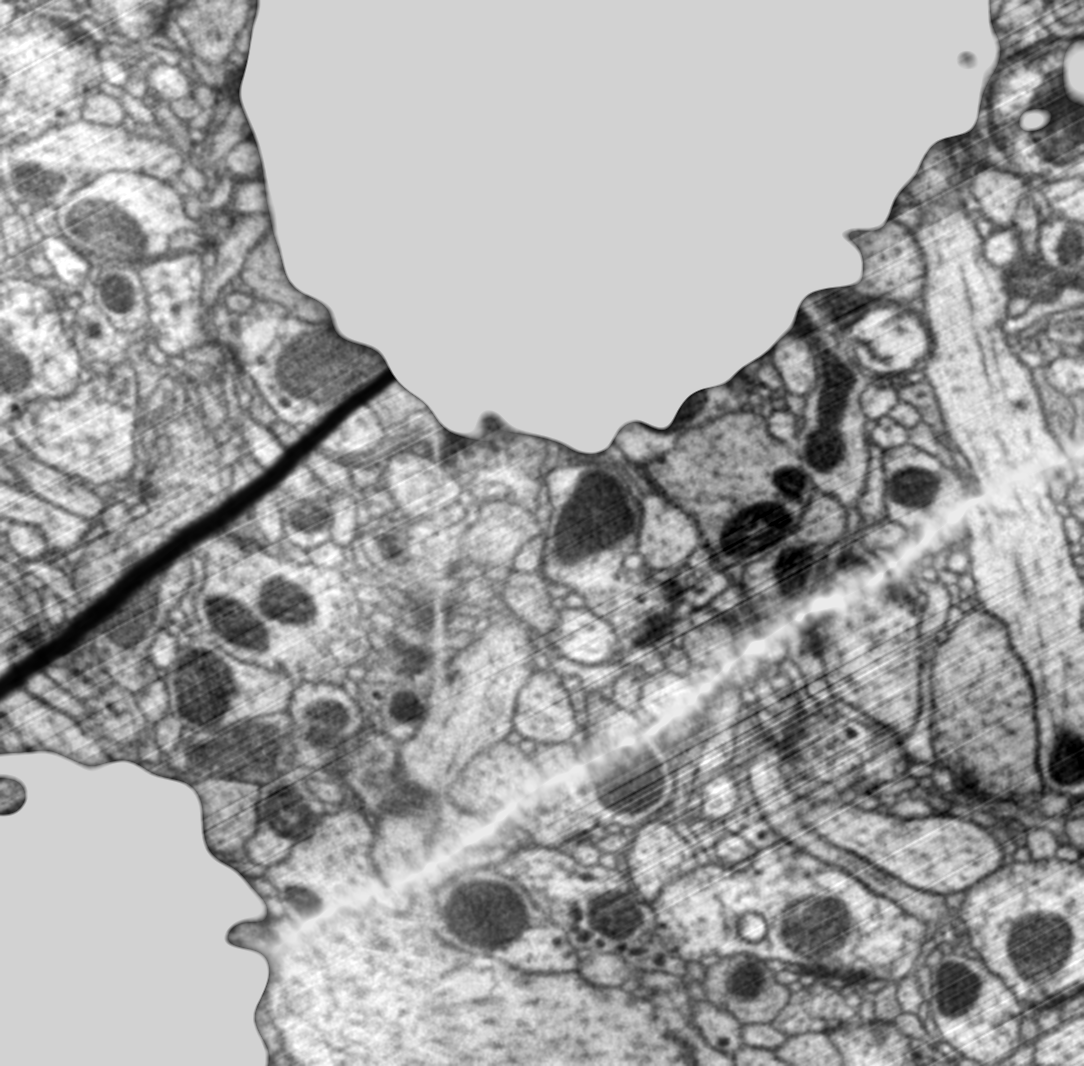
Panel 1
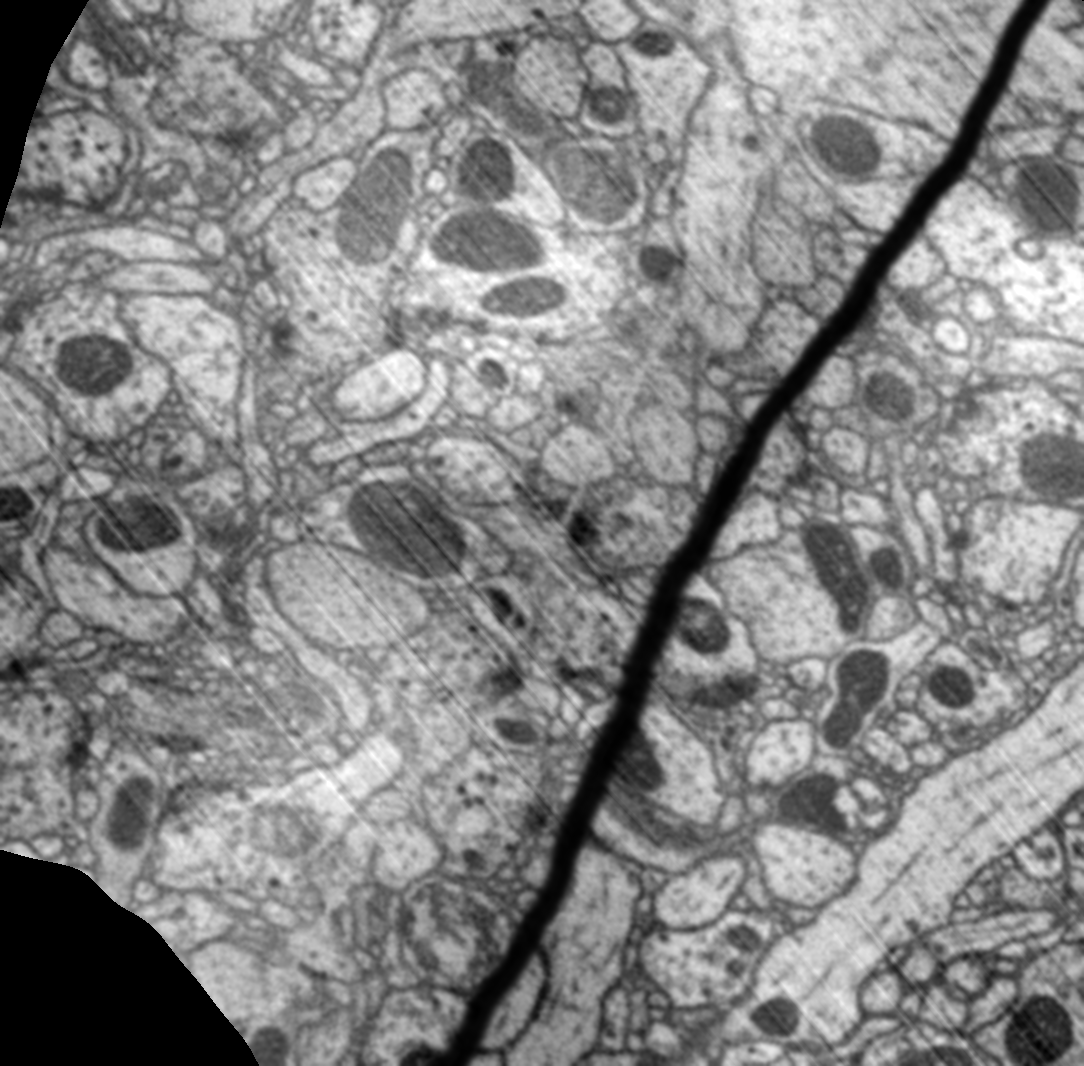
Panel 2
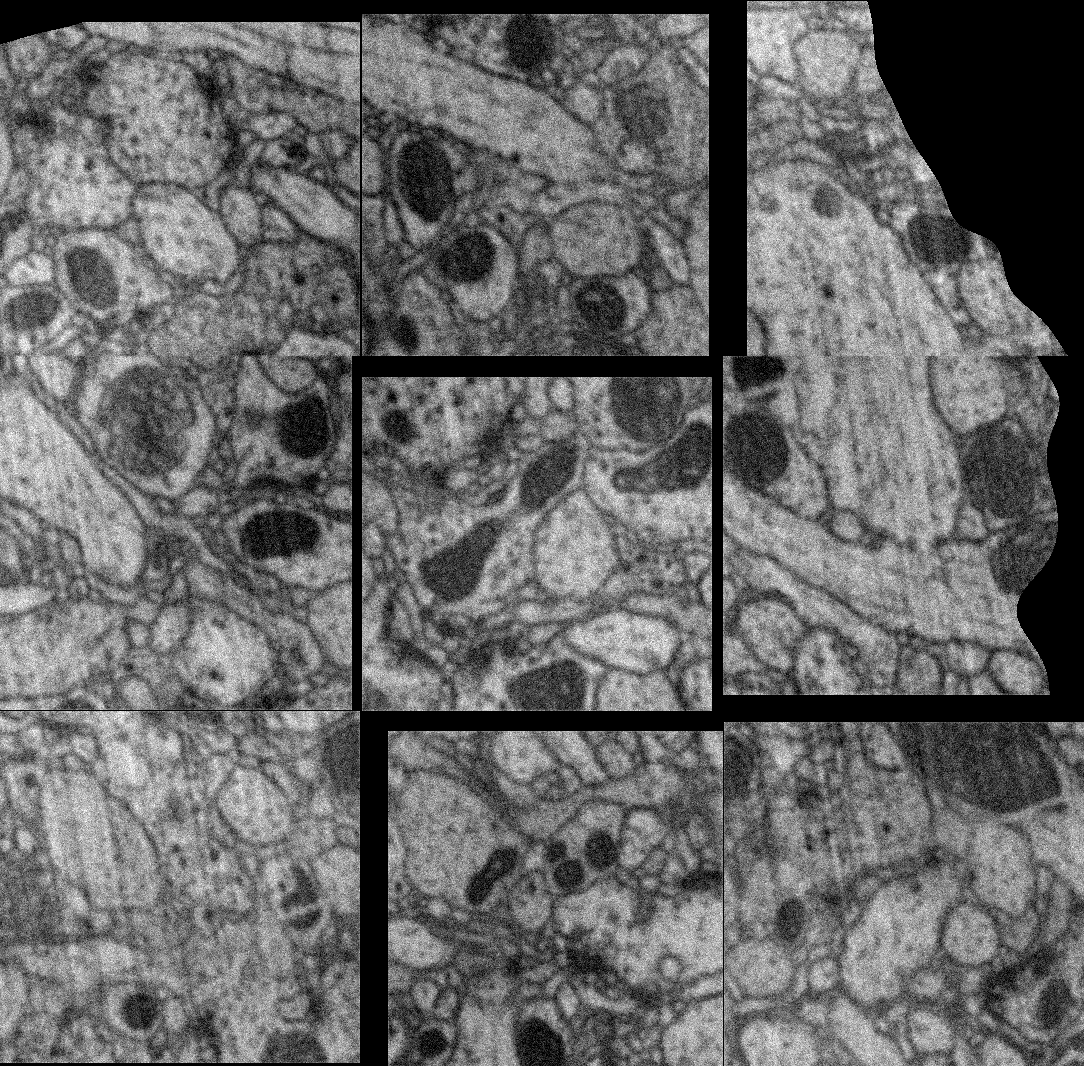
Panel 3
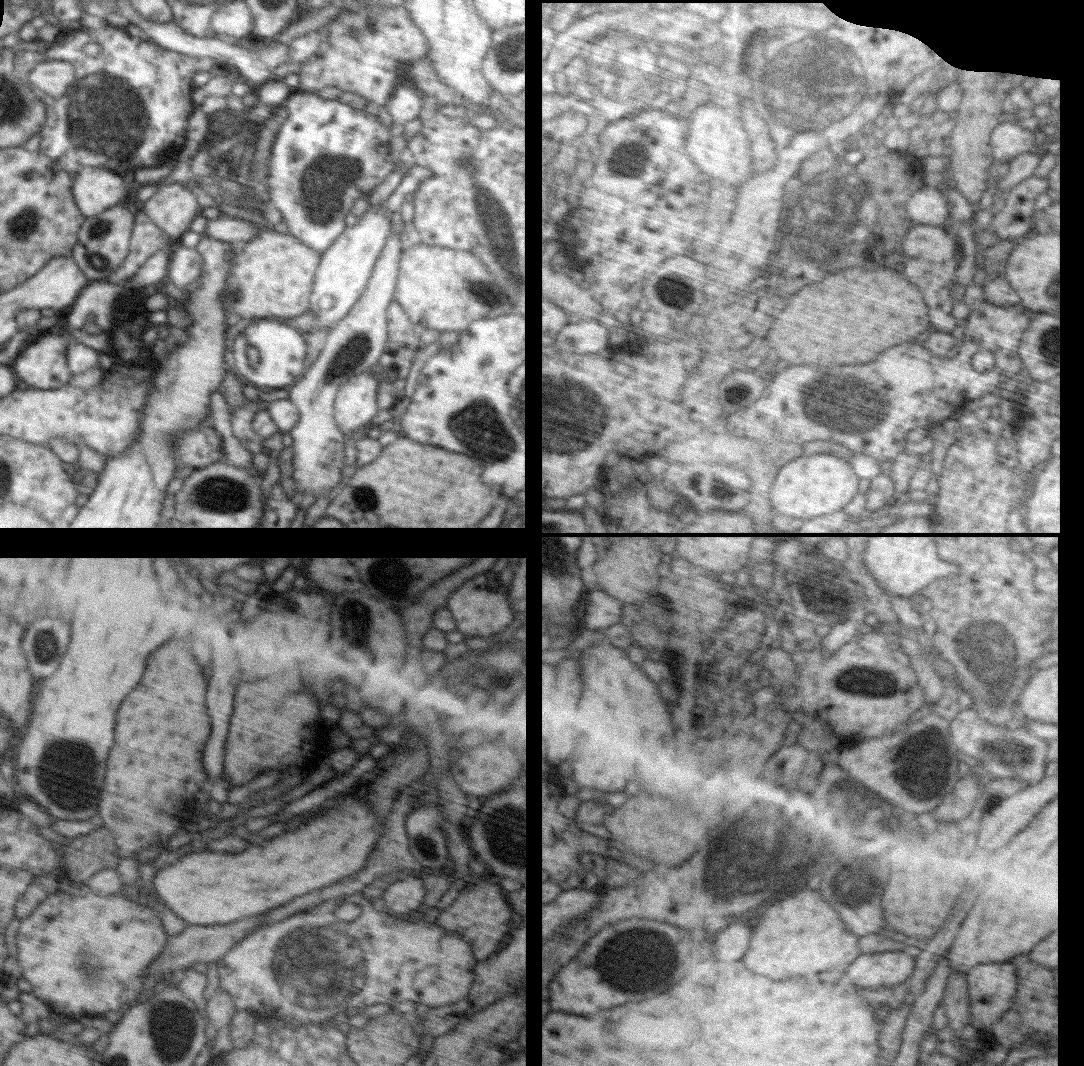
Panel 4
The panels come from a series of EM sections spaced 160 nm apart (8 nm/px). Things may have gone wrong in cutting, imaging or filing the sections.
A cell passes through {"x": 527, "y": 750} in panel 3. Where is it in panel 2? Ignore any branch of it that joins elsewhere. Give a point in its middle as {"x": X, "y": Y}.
{"x": 756, "y": 522}

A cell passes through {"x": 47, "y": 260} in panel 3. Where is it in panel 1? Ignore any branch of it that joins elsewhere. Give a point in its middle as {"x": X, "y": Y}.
{"x": 70, "y": 268}

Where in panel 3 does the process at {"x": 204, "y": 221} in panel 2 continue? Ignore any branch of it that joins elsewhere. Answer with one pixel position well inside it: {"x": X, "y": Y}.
{"x": 264, "y": 125}

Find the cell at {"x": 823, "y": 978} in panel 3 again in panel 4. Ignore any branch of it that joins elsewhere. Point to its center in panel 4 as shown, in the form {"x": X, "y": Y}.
{"x": 601, "y": 611}

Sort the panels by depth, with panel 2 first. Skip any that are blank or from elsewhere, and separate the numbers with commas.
2, 1, 4, 3

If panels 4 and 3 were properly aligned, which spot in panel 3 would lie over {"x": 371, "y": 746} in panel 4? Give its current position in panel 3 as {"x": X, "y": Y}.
{"x": 683, "y": 831}

